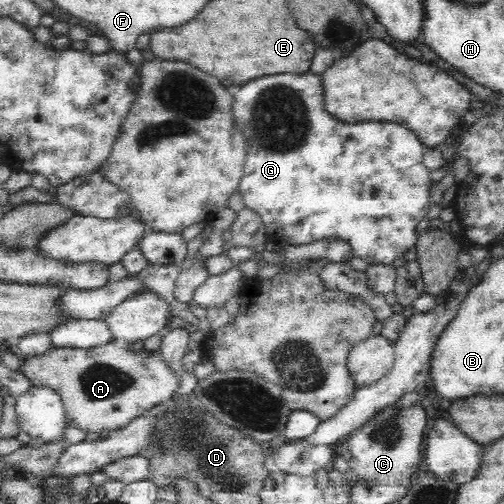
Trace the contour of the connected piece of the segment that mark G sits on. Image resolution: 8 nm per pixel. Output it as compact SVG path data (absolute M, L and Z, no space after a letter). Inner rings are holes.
M306 72L306 74L302 74L302 76L296 76L296 74L278 74L278 76L262 76L262 78L258 78L258 80L250 80L250 82L246 82L238 92L236 92L236 96L234 96L234 108L232 108L234 112L234 120L236 128L238 128L238 132L246 139L246 160L244 161L244 172L243 176L239 182L238 194L242 198L245 204L245 208L254 212L256 216L262 221L262 226L267 228L267 234L271 237L275 234L276 238L280 238L287 242L288 245L291 246L304 246L304 244L310 244L311 242L324 240L327 238L338 238L340 240L346 241L350 247L352 247L353 256L360 258L368 258L368 256L374 256L374 254L370 254L370 244L378 244L378 264L390 265L392 262L402 257L409 249L414 248L415 244L418 240L418 224L427 217L428 210L430 209L432 202L430 200L430 188L433 185L430 180L430 173L426 170L426 167L423 163L424 151L427 149L422 141L418 139L418 137L405 126L401 124L394 124L390 121L360 121L358 124L348 124L348 122L342 122L342 120L338 120L338 118L334 117L332 113L326 110L324 104L324 89L322 86L322 79L320 75L312 74L312 72Z

